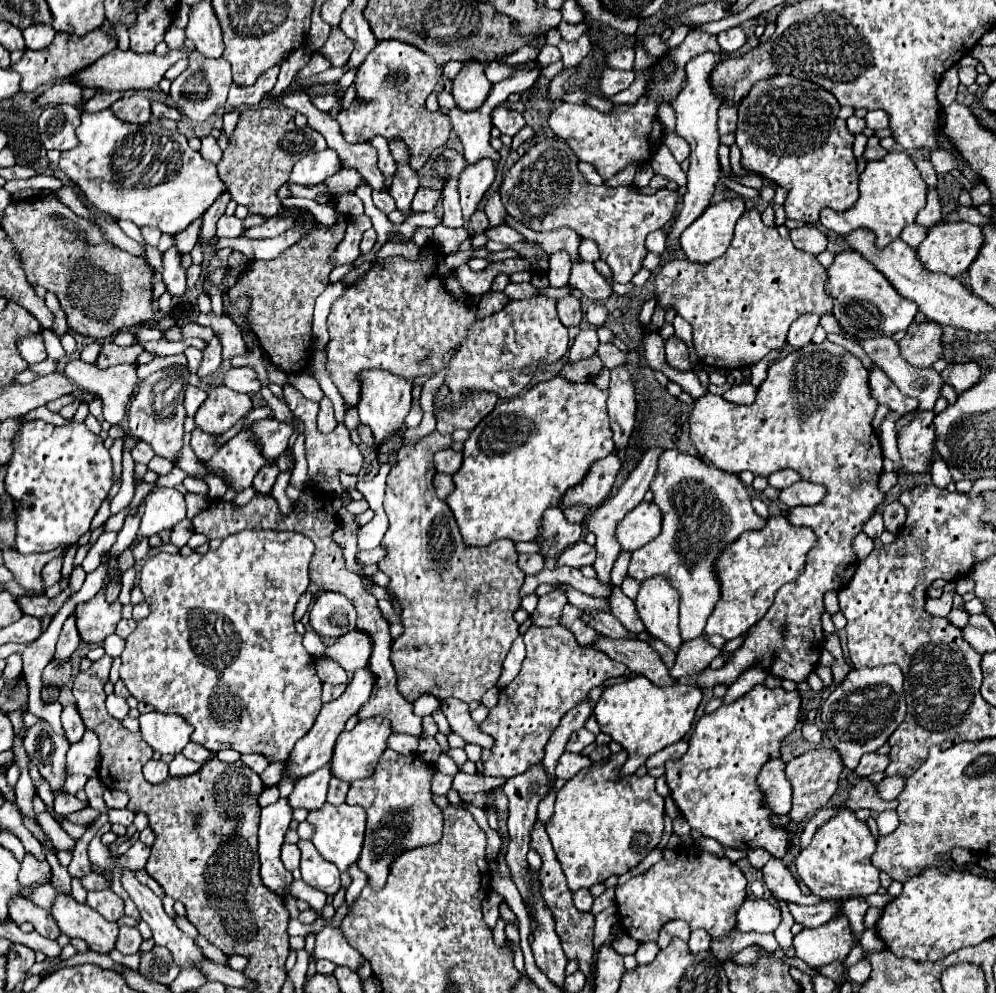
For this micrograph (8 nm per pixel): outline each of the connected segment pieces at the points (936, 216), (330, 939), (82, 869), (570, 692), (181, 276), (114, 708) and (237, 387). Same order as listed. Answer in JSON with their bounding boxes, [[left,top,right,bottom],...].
[[917,188,941,226],[311,920,365,972],[68,813,108,878],[479,626,627,778],[163,248,185,296],[107,694,129,720],[225,366,261,394]]

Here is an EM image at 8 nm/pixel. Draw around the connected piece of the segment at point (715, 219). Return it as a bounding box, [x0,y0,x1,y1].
[681,198,745,264]

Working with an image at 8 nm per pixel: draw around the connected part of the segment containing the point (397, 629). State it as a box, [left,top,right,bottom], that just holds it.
[377,600,401,638]

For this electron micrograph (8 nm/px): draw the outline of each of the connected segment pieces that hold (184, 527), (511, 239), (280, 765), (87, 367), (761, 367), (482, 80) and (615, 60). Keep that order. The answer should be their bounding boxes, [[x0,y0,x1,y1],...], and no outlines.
[[171,518,193,546],[485,224,523,246],[259,762,285,788],[65,358,140,424],[750,349,781,387],[451,60,493,110],[607,46,635,70]]

